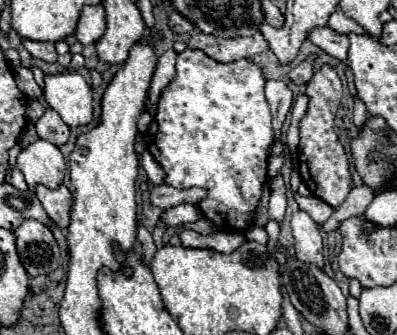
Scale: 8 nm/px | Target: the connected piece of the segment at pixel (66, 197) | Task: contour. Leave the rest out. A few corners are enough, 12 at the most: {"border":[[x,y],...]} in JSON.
{"border":[[36,186],[52,222],[66,232],[72,194],[66,186]]}

